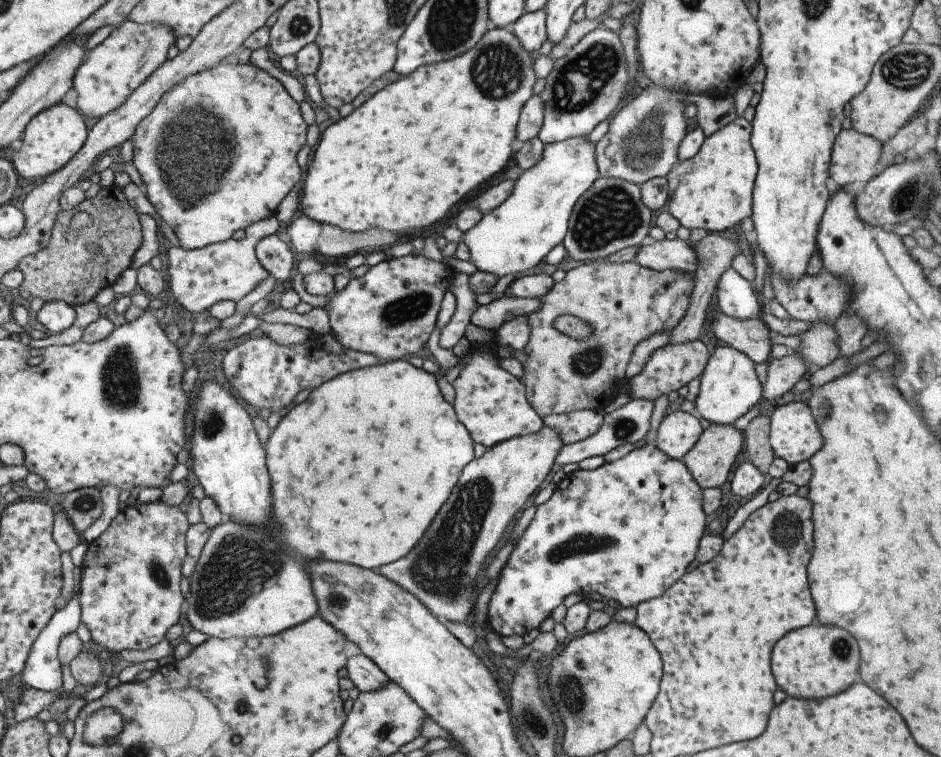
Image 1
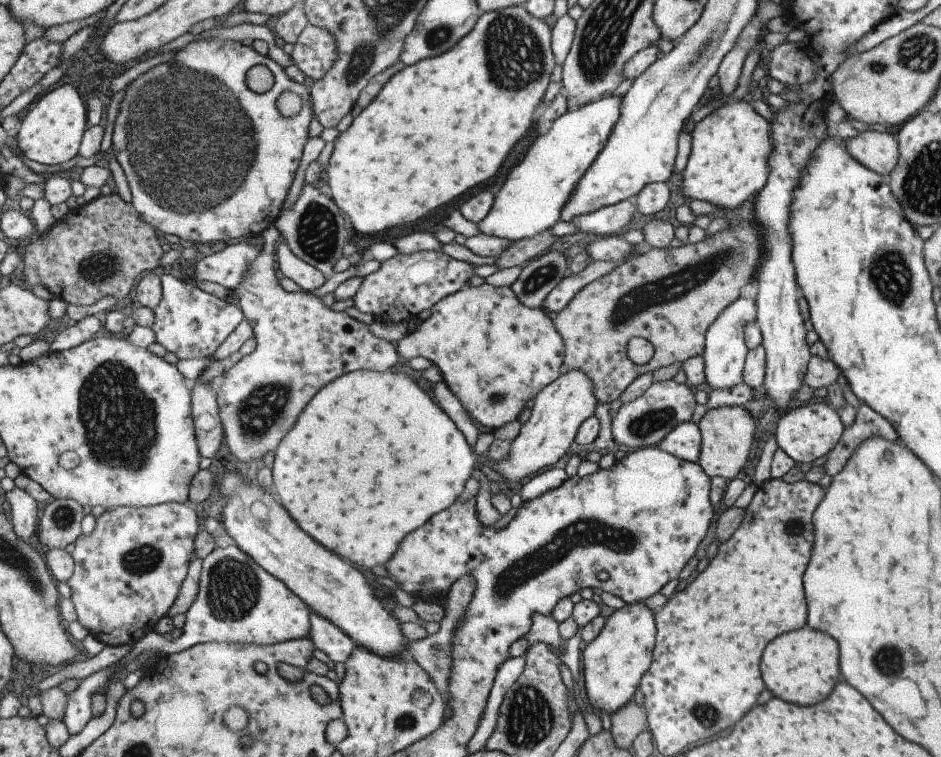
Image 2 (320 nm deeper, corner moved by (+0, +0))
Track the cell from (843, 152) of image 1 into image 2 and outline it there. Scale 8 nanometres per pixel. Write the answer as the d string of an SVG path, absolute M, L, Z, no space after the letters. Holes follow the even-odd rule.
M859 128L859 134L843 144L852 159L881 176L886 177L898 159L897 143L889 132Z

